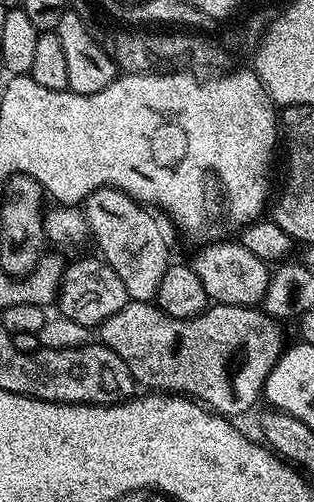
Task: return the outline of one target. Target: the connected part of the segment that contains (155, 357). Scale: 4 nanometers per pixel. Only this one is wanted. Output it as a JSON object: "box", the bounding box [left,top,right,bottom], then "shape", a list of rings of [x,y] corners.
{"box":[99,301,287,420],"shape":[[[130,301],[123,308],[119,308],[119,312],[115,312],[115,316],[111,316],[99,327],[100,341],[111,347],[115,352],[119,352],[119,357],[122,358],[123,364],[127,364],[127,368],[131,368],[133,373],[134,383],[141,382],[153,392],[164,392],[166,394],[184,394],[185,397],[193,399],[195,402],[201,403],[202,406],[213,411],[214,414],[224,414],[230,420],[237,420],[240,414],[245,414],[258,401],[263,398],[265,389],[265,381],[267,376],[271,376],[271,368],[275,368],[277,361],[281,359],[283,351],[286,349],[287,341],[281,335],[282,323],[276,318],[272,318],[270,314],[265,313],[260,308],[252,306],[219,306],[216,304],[210,305],[209,309],[197,314],[193,318],[176,318],[175,316],[167,316],[153,302],[134,302]]]}

